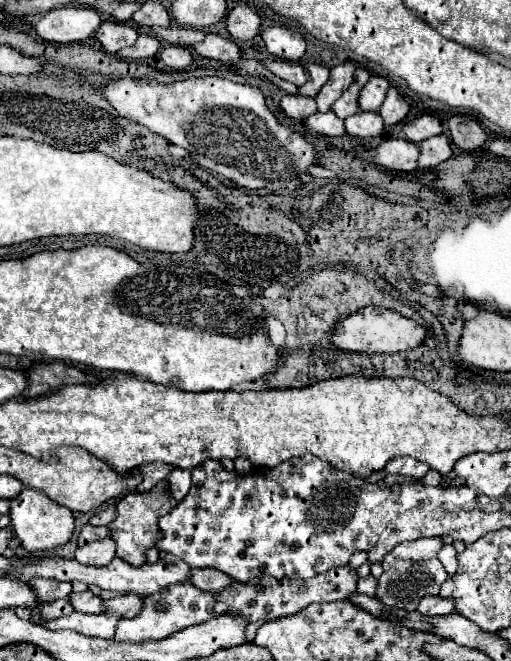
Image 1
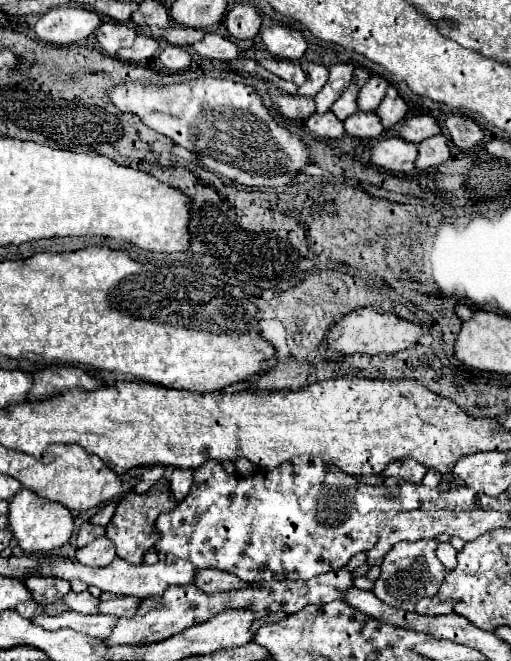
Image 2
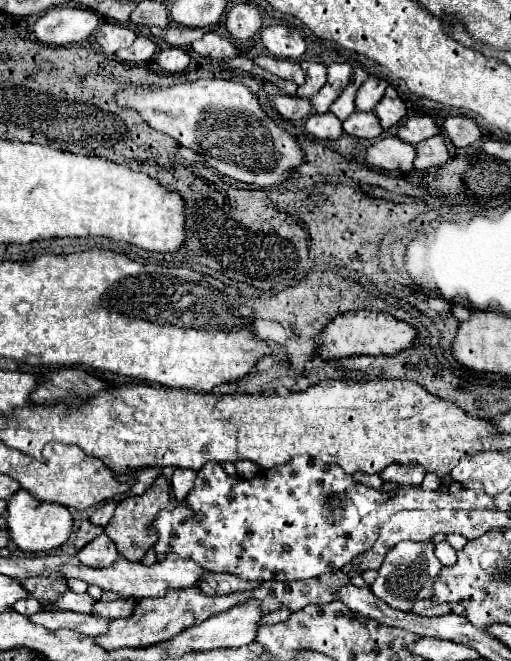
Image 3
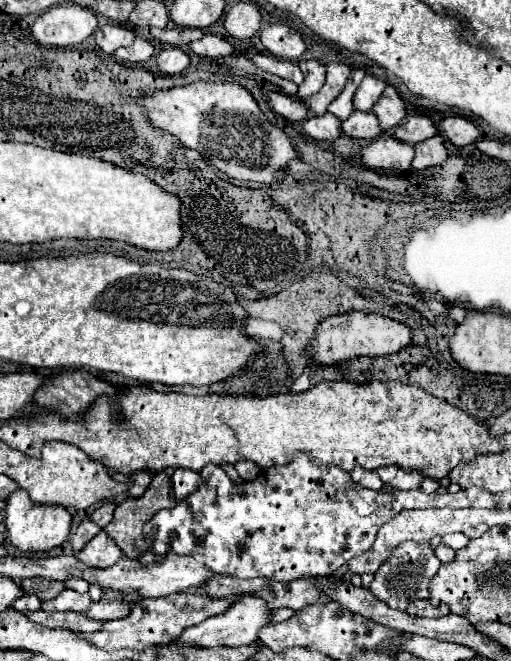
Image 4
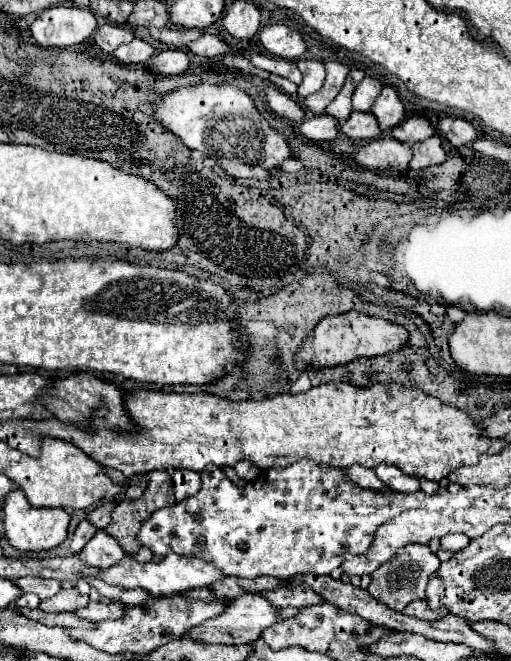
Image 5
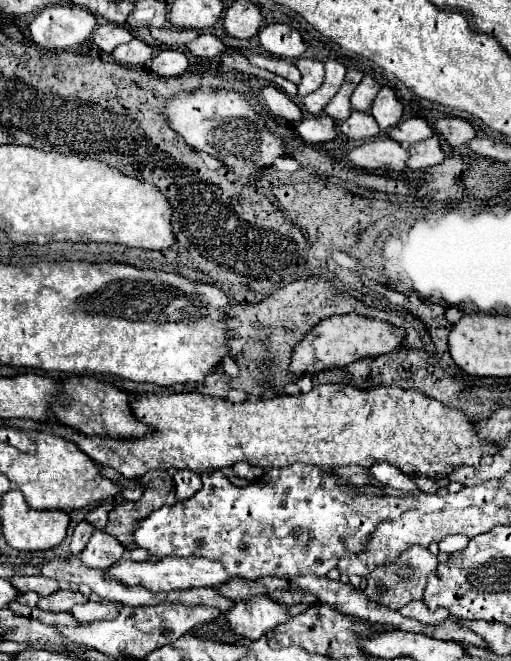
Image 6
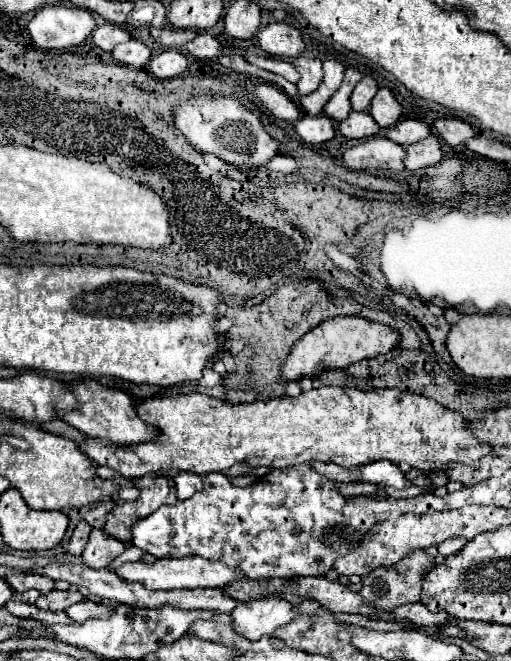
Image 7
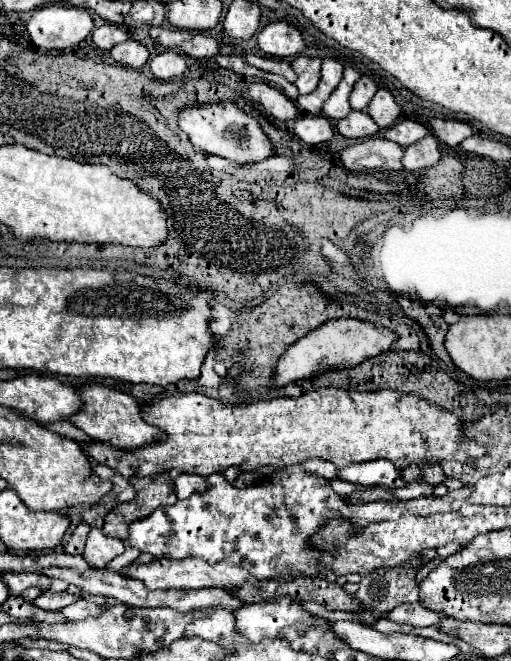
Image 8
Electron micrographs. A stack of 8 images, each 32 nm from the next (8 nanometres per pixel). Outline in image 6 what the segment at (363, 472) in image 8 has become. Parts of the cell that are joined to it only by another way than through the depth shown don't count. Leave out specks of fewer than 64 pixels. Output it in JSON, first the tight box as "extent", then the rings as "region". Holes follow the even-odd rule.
{"extent":[366,462,416,492],"region":[[[378,462],[370,468],[366,468],[366,476],[378,480],[382,486],[392,486],[398,488],[402,492],[410,492],[416,488],[414,480],[410,480],[404,472],[400,472],[400,468],[388,464],[388,462]]]}

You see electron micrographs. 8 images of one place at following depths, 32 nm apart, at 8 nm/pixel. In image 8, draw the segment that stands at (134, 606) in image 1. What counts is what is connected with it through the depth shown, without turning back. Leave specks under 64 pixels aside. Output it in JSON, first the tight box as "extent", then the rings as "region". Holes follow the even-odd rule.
{"extent":[60,598,102,620],"region":[[[78,598],[74,604],[60,610],[66,620],[84,620],[86,616],[96,616],[96,612],[102,612],[102,606],[96,606],[84,598]]]}

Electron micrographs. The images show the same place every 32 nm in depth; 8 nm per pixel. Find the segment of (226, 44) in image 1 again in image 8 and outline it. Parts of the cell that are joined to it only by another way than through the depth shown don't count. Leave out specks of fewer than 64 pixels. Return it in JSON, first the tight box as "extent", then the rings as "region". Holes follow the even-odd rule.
{"extent":[180,34,218,58],"region":[[[196,34],[190,40],[186,40],[184,44],[180,44],[180,52],[186,56],[192,56],[192,58],[208,58],[218,52],[218,44],[214,38],[206,36],[206,34]]]}

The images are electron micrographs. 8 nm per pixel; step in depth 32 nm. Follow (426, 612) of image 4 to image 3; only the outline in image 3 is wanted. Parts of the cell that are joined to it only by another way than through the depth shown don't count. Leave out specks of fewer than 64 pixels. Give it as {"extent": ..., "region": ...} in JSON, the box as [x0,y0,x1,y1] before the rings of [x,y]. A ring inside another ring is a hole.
{"extent":[412,600,450,616],"region":[[[418,600],[412,610],[412,614],[418,614],[418,616],[444,616],[450,612],[448,604],[436,604],[434,600]]]}

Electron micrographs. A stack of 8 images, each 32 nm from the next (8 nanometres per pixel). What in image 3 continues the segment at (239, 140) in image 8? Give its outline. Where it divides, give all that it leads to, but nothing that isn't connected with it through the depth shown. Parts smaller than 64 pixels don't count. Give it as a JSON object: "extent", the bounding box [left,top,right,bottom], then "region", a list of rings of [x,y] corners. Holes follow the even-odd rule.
{"extent":[116,80,304,188],"region":[[[196,80],[170,88],[128,88],[118,92],[116,100],[120,106],[136,108],[146,124],[170,134],[182,146],[198,152],[208,166],[238,182],[270,188],[284,182],[292,168],[304,162],[294,138],[264,114],[258,98],[240,82]]]}

